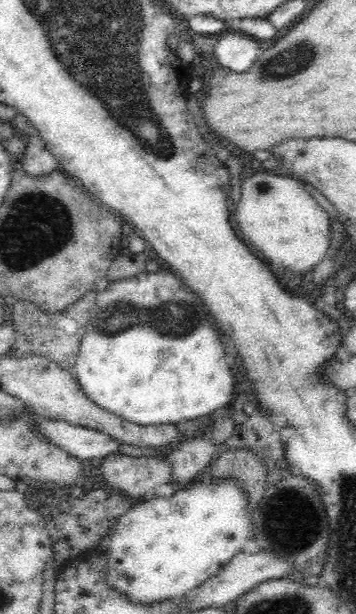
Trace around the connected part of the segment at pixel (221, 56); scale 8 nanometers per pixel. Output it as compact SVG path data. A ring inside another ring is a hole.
M227 29L220 38L207 43L224 69L236 72L248 70L258 54L258 40L248 34L238 34L236 30ZM234 32L234 34L230 34Z

